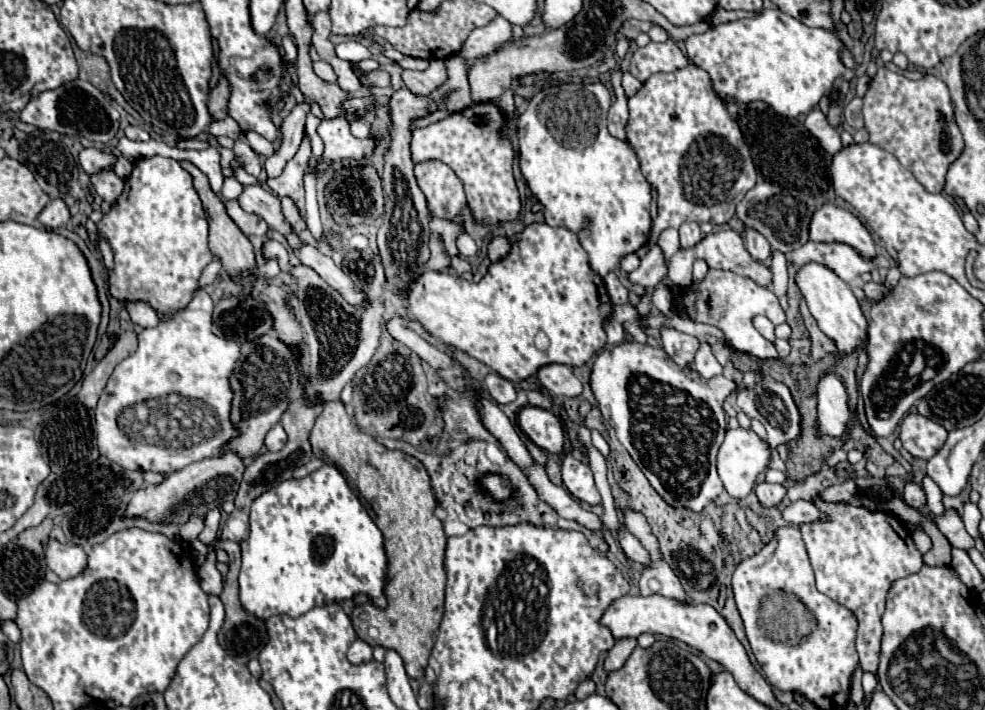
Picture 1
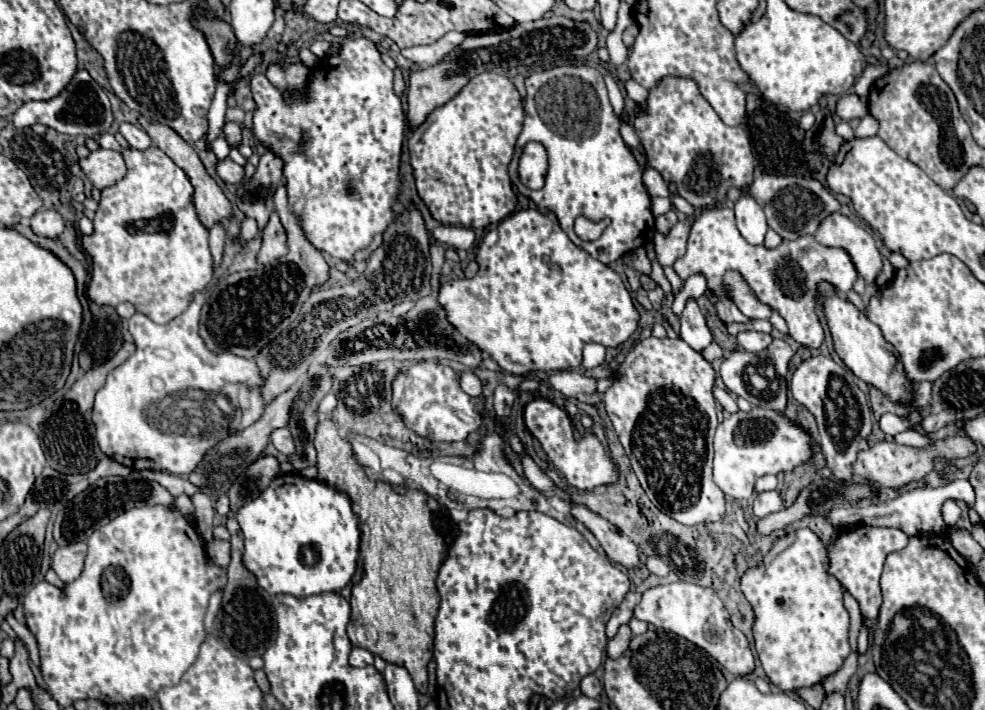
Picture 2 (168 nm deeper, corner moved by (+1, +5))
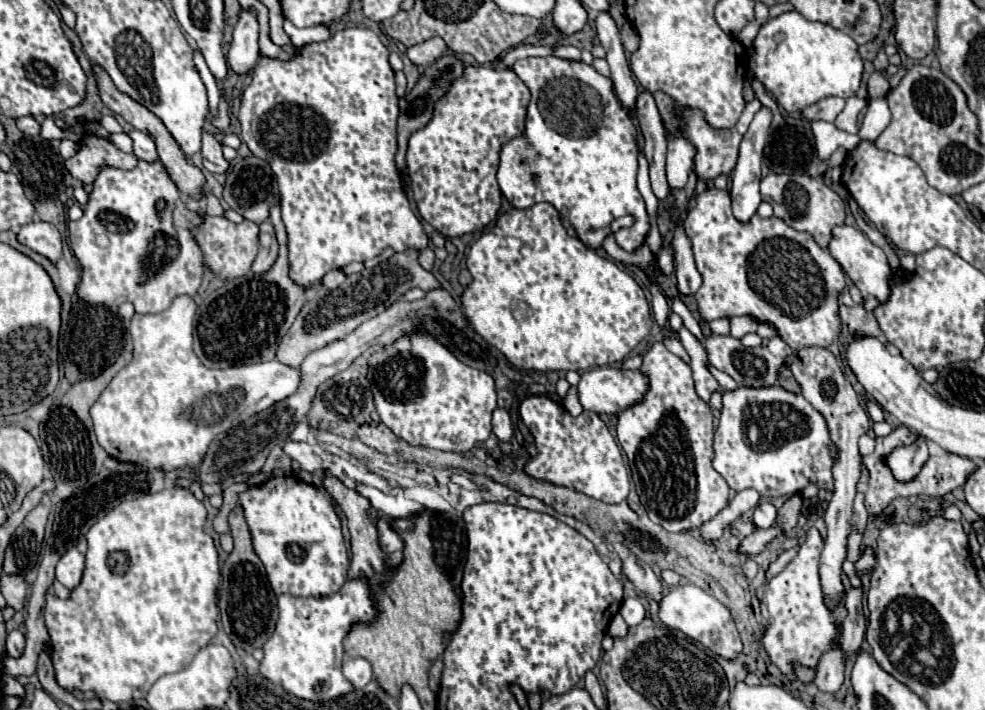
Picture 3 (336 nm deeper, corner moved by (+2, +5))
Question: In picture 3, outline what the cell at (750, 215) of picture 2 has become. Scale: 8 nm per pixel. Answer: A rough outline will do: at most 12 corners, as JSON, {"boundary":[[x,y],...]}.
{"boundary":[[755,114],[731,176],[731,206],[743,224],[757,214],[761,158],[771,124]]}

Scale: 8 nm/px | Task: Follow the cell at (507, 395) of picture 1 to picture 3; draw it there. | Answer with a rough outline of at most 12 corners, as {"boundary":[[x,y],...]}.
{"boundary":[[505,408],[493,412],[493,434],[499,440],[513,436],[511,416]]}

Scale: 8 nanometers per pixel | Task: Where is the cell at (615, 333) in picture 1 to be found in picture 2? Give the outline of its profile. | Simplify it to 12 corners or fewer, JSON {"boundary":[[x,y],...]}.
{"boundary":[[586,344],[582,368],[592,370],[604,362],[606,348]]}

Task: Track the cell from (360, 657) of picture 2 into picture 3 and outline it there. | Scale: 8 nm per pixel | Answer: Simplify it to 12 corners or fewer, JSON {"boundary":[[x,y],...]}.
{"boundary":[[345,656],[343,674],[355,688],[373,678],[371,664]]}

